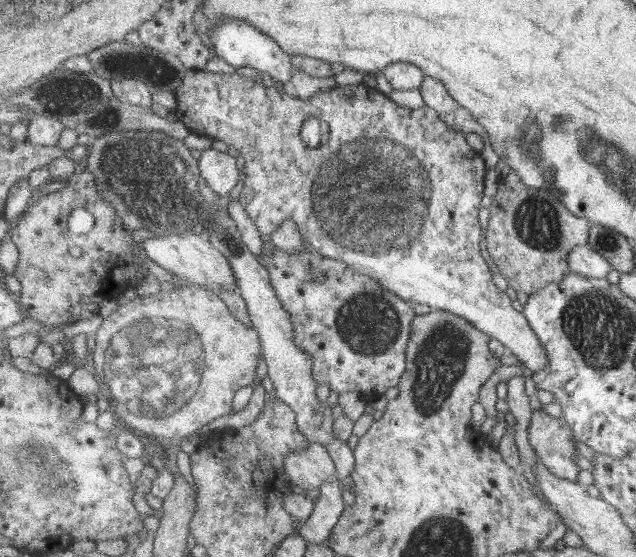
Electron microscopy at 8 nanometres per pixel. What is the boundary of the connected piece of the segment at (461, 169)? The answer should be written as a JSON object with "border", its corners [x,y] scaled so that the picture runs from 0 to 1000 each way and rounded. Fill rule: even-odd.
{"border":[[[324,124],[296,126],[289,149],[275,162],[280,178],[280,194],[277,206],[280,214],[299,233],[299,237],[318,241],[332,250],[343,250],[355,257],[358,264],[373,268],[379,284],[379,296],[384,309],[382,338],[377,346],[377,359],[387,373],[387,381],[403,399],[412,420],[428,422],[436,415],[436,408],[447,395],[459,393],[472,409],[478,429],[484,433],[492,445],[509,461],[525,463],[531,469],[544,470],[550,481],[572,492],[601,512],[601,517],[619,524],[632,537],[654,540],[676,548],[681,555],[714,560],[739,575],[752,591],[761,598],[770,600],[774,610],[783,618],[799,623],[808,637],[821,648],[836,668],[852,664],[865,654],[865,637],[858,623],[852,619],[851,607],[836,591],[833,578],[827,573],[822,560],[808,555],[805,537],[799,535],[791,522],[780,515],[777,494],[767,479],[767,465],[758,458],[758,408],[755,408],[755,364],[761,361],[761,318],[764,318],[764,293],[758,285],[755,273],[748,273],[736,260],[733,241],[714,233],[701,224],[700,214],[692,214],[689,199],[670,190],[662,196],[642,196],[621,185],[610,171],[602,169],[591,158],[569,154],[569,151],[555,154],[528,153],[522,160],[503,163],[494,169],[484,181],[475,181],[440,163],[431,151],[421,147],[415,153],[412,145],[403,145],[393,138],[382,138],[374,131],[346,133],[333,131]],[[484,212],[503,212],[516,217],[519,223],[519,250],[516,257],[503,264],[484,264],[475,250],[475,226]]]}

